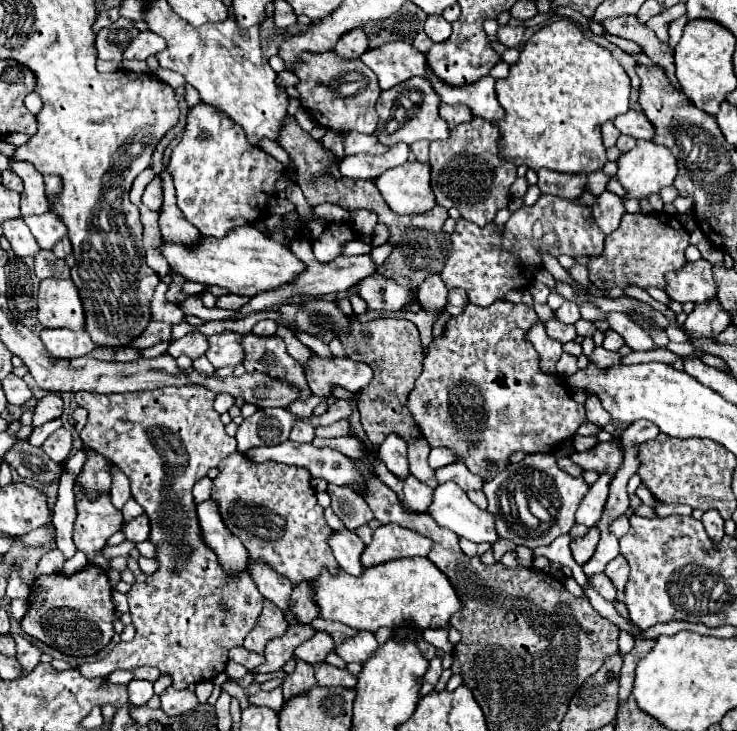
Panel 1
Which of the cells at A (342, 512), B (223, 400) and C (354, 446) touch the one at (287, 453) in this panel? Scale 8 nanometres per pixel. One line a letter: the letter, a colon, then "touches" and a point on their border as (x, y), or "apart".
A: touches (344, 484)
B: apart
C: touches (341, 452)

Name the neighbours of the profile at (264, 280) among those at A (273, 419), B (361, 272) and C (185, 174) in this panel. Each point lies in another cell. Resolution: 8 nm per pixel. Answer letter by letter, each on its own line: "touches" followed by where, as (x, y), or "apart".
A: apart
B: touches (288, 281)
C: touches (227, 232)

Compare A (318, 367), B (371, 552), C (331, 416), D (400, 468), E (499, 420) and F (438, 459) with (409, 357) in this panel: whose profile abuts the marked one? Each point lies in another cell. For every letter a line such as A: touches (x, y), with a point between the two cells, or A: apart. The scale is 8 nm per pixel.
A: touches (368, 366)
B: apart
C: touches (359, 400)
D: touches (395, 433)
E: touches (408, 395)
F: apart

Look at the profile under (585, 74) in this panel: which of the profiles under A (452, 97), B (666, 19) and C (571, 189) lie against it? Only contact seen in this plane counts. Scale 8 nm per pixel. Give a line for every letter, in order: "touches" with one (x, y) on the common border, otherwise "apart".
A: touches (498, 101)
B: apart
C: touches (560, 172)

